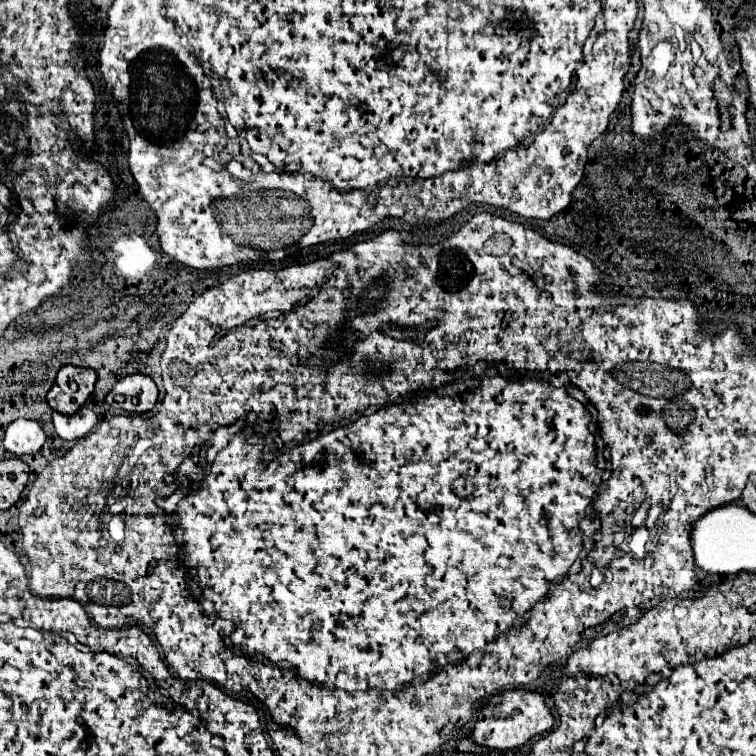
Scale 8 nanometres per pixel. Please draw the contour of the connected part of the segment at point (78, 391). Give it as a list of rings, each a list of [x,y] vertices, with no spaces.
[[[63,366],[47,394],[47,402],[55,412],[75,414],[91,396],[97,372],[81,366]]]

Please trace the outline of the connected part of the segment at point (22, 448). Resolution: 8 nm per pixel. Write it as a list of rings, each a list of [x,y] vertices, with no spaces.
[[[19,418],[19,420],[13,420],[7,426],[3,444],[15,456],[35,454],[45,444],[45,432],[43,432],[43,428],[35,420]]]

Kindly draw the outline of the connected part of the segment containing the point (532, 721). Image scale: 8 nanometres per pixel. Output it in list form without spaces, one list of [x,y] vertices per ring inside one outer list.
[[[523,688],[505,690],[491,698],[491,702],[479,712],[477,724],[473,730],[473,738],[481,746],[489,748],[517,748],[523,746],[527,740],[531,740],[537,734],[545,734],[551,730],[555,718],[551,710],[545,704],[545,696],[539,692],[529,692]]]

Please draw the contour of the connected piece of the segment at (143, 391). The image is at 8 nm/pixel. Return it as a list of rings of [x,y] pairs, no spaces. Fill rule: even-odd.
[[[129,374],[121,378],[107,394],[107,404],[125,412],[149,412],[157,402],[157,386],[145,374]],[[133,398],[139,402],[135,404]]]

